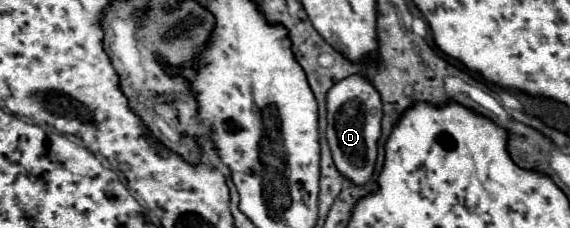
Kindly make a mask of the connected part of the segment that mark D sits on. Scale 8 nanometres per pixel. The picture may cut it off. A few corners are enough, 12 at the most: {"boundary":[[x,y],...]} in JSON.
{"boundary":[[358,75],[328,93],[340,175],[366,185],[382,135],[378,91]]}

